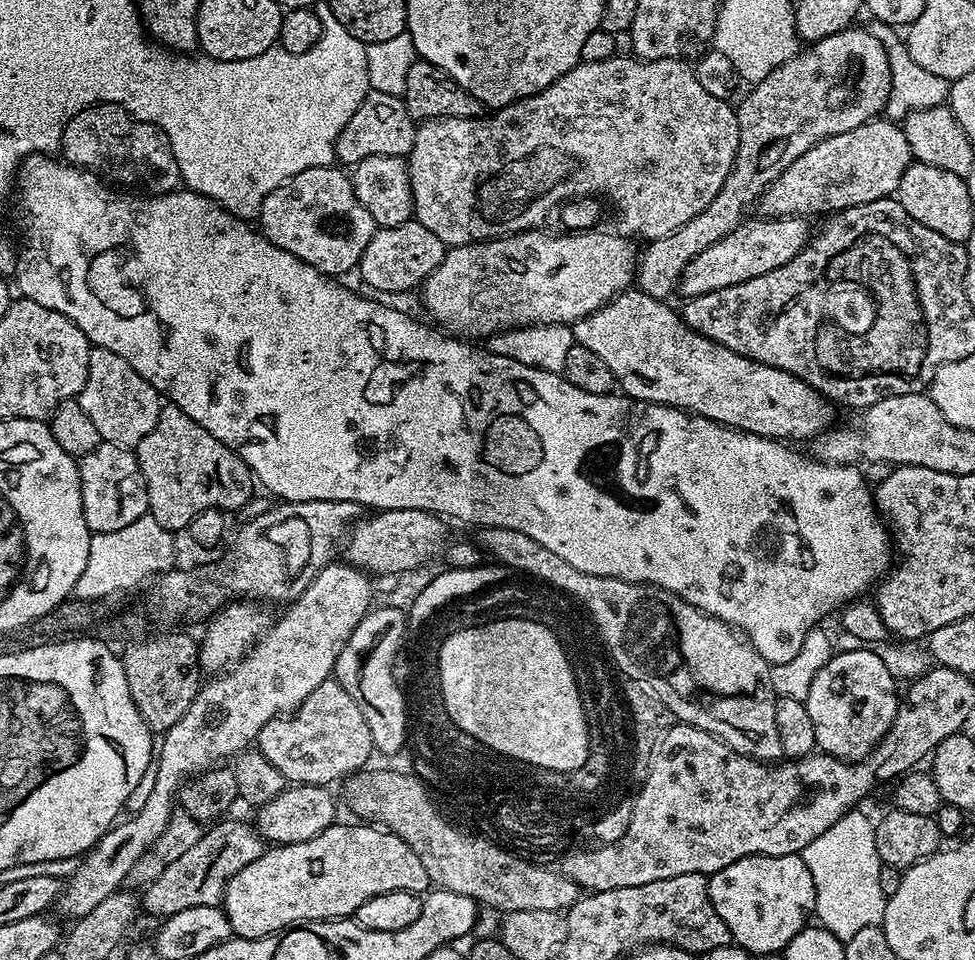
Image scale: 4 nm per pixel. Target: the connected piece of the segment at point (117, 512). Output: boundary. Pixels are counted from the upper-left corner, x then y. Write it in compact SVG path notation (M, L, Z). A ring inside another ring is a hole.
M102 442L90 450L90 454L79 457L78 463L82 510L86 514L86 526L94 534L122 530L122 526L130 526L130 522L138 522L138 518L149 515L146 482L133 449Z

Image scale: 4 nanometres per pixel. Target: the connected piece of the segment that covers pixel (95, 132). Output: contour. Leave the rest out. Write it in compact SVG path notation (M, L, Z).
M92 104L74 114L62 134L58 152L75 168L86 168L105 181L128 190L149 188L149 193L159 194L175 192L182 184L168 135L161 128L129 116L119 104Z

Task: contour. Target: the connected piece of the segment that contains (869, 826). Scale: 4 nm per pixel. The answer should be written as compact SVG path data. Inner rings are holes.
M853 810L838 818L830 830L822 830L822 834L818 834L818 838L814 838L814 842L810 842L802 853L806 870L810 870L810 878L814 878L815 919L820 919L817 921L841 941L854 938L854 934L858 934L858 930L866 930L866 926L883 925L888 905L888 897L884 896L879 882L881 862L876 845L876 825L873 817L860 811Z

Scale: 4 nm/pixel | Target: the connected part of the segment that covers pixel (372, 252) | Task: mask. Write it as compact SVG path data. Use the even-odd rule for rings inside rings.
M413 218L398 226L377 228L366 250L362 250L358 273L372 287L373 293L410 292L423 285L425 278L442 262L445 251L446 246L438 234L426 230L426 226Z

